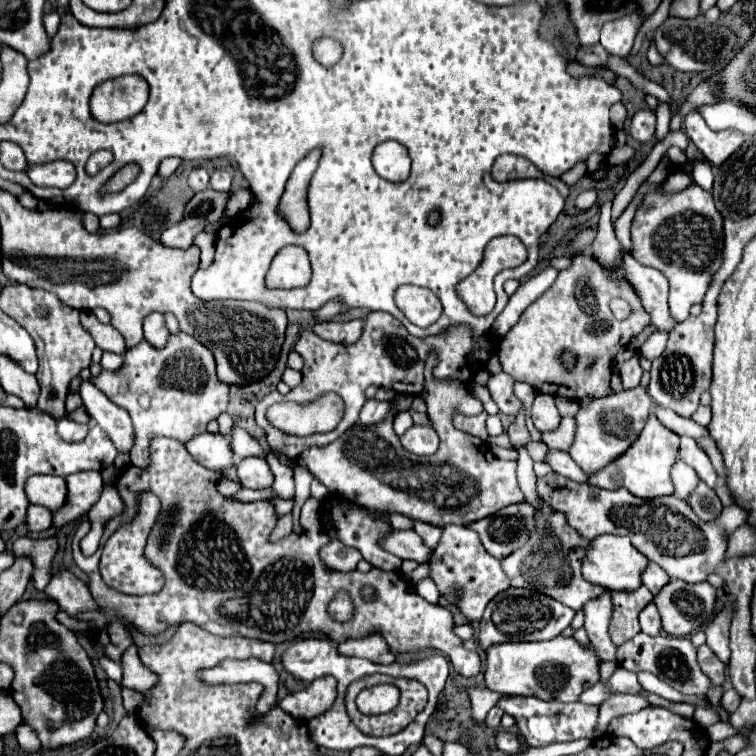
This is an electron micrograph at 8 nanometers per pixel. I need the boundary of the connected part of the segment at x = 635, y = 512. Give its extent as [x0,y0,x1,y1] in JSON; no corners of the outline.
[537,472,747,584]

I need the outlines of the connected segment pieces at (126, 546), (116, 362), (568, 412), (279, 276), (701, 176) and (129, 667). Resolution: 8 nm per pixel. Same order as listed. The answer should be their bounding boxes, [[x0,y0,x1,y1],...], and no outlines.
[[99,492,163,594],[101,352,123,370],[555,396,579,416],[265,246,311,290],[691,158,713,190],[121,646,155,692]]

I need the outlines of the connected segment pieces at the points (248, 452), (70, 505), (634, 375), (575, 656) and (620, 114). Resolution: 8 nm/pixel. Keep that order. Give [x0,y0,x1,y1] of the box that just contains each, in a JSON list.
[[229,426,267,460],[51,470,103,528],[619,352,643,388],[485,636,599,702],[611,102,627,128]]

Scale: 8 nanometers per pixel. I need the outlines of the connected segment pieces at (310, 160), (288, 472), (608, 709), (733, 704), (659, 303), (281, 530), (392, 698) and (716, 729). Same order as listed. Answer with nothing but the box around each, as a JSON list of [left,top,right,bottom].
[[279,150,321,234],[267,454,295,498],[599,692,649,732],[721,690,739,714],[625,256,673,332],[271,514,293,540],[357,684,399,714],[707,722,737,742]]

